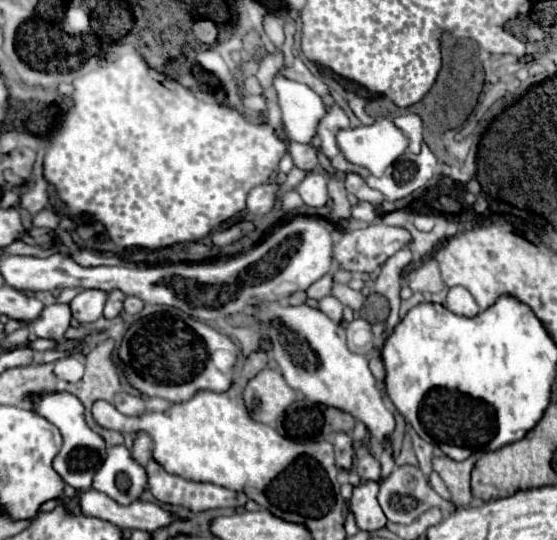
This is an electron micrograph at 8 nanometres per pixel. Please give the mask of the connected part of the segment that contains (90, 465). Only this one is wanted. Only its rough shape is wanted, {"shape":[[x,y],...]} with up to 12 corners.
{"shape":[[70,393],[32,397],[64,439],[54,469],[92,489],[108,445]]}

